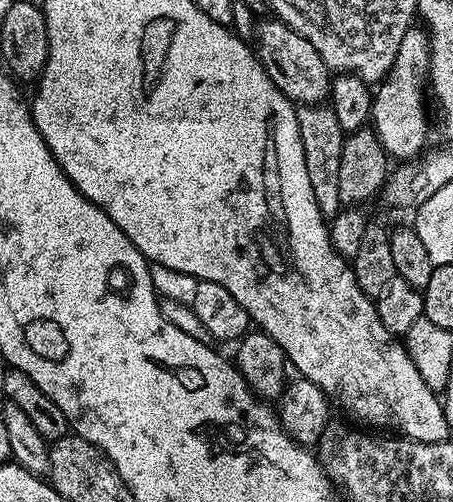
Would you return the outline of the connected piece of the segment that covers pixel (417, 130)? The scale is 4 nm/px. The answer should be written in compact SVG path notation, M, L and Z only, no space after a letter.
M424 26L409 27L388 78L376 88L373 97L372 130L376 131L385 154L397 161L420 156L427 147L425 138L429 135L429 119L425 116L425 93L427 97L430 42L429 32Z

